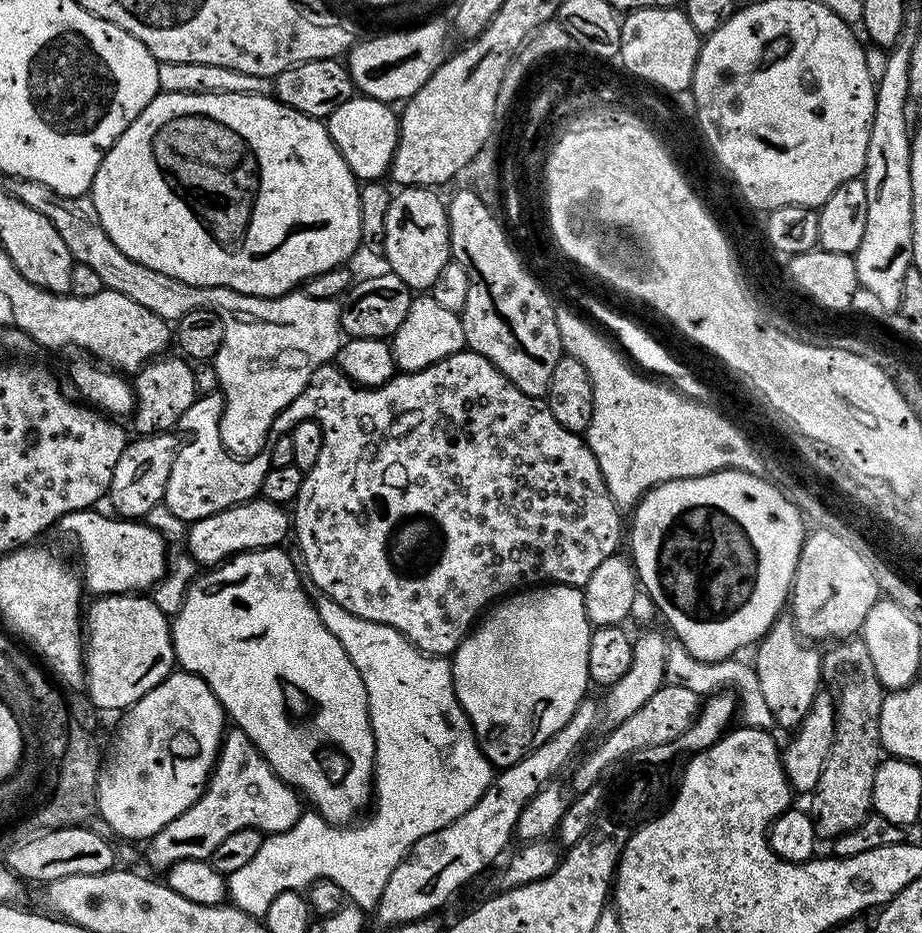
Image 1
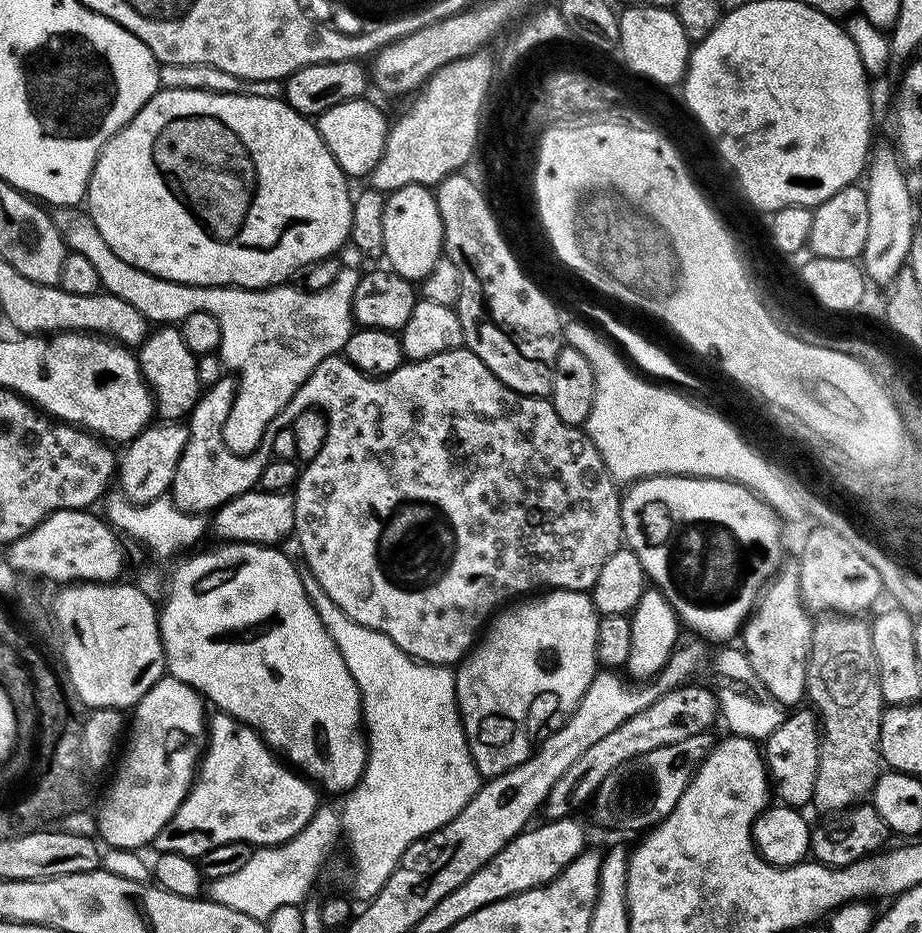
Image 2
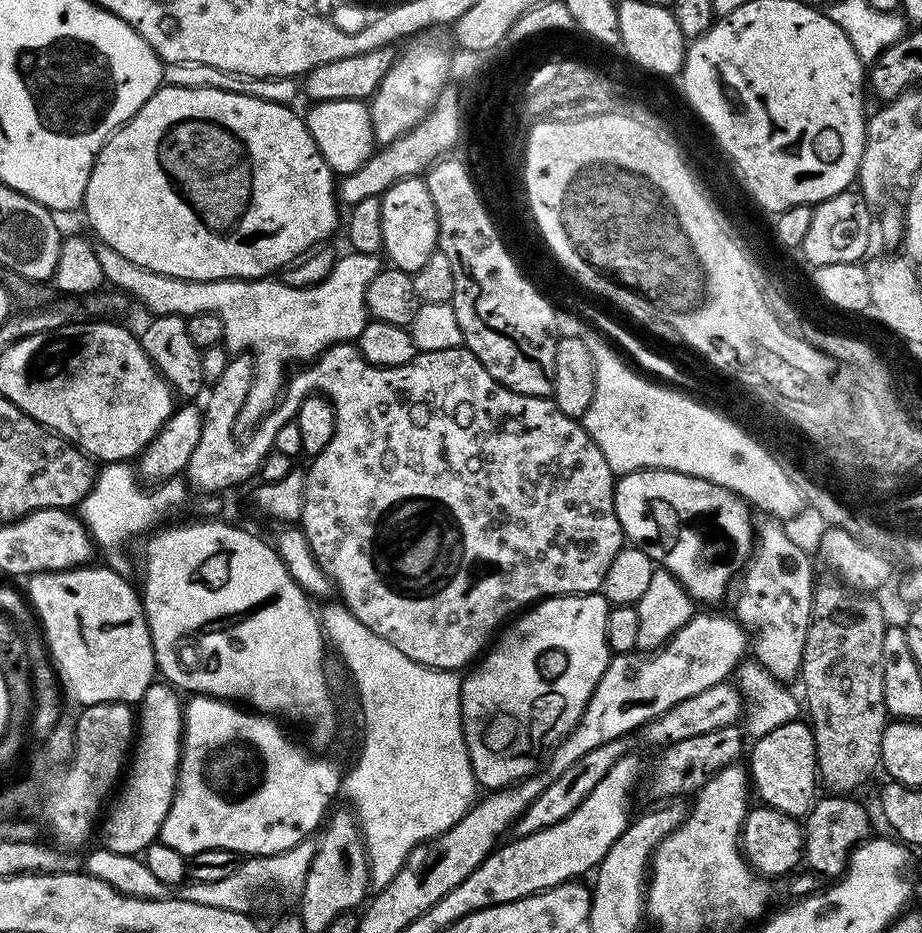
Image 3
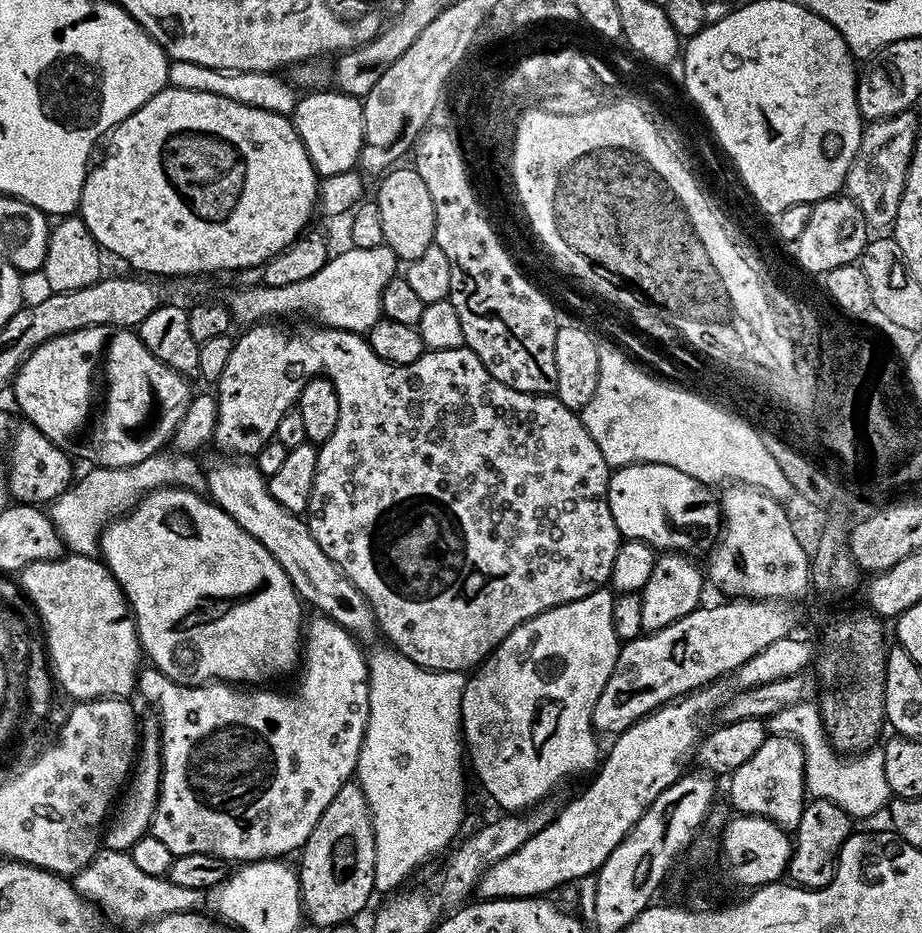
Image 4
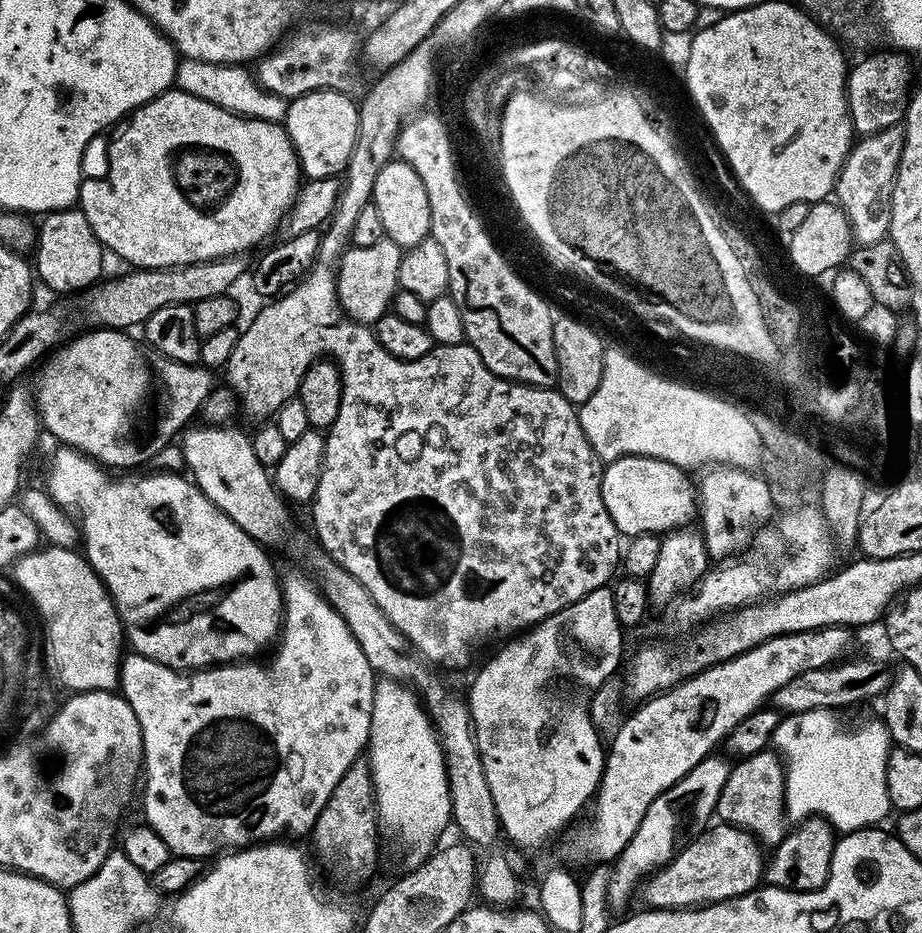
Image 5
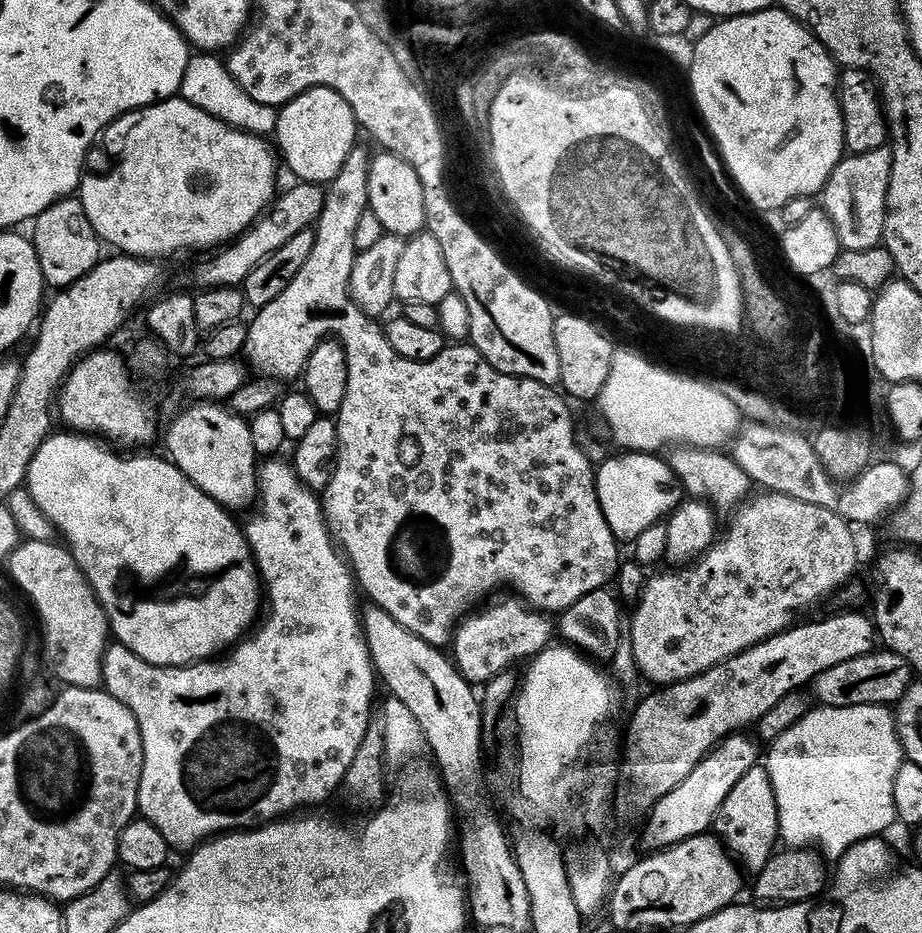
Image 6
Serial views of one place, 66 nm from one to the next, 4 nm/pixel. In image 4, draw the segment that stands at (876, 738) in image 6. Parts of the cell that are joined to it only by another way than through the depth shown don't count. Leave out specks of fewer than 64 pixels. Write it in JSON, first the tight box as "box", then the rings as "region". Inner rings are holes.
{"box":[770,702,890,816],"region":[[[805,702],[795,704],[786,710],[782,710],[771,716],[770,728],[773,733],[793,736],[799,742],[804,751],[804,787],[807,795],[821,800],[832,800],[842,810],[846,810],[849,816],[872,816],[876,811],[883,809],[889,803],[890,793],[886,774],[884,773],[884,753],[880,750],[869,750],[859,754],[844,755],[836,751],[828,742],[824,734],[824,727],[820,721],[820,709],[815,703]]]}

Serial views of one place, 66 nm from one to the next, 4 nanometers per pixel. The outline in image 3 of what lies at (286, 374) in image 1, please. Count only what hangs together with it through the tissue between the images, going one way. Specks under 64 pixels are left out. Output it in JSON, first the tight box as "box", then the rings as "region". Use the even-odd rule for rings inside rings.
{"box":[96,243,382,430],"region":[[[97,243],[96,253],[105,281],[131,299],[136,298],[149,308],[149,313],[175,312],[187,318],[193,312],[213,312],[224,326],[223,343],[229,353],[251,355],[252,371],[236,419],[244,430],[254,428],[271,408],[276,407],[286,387],[284,371],[291,360],[311,362],[328,348],[359,338],[370,319],[366,290],[382,267],[379,255],[349,251],[348,256],[341,255],[337,259],[334,270],[330,270],[322,282],[309,288],[295,288],[286,286],[280,278],[183,280],[135,266],[105,244]]]}

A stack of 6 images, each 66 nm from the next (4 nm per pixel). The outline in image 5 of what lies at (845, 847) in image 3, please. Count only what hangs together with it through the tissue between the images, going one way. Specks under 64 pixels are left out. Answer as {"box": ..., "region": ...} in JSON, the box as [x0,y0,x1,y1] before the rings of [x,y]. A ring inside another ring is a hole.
{"box":[763,816,838,892],"region":[[[810,816],[799,821],[784,837],[781,844],[771,849],[764,865],[763,883],[772,890],[785,892],[816,892],[832,874],[832,855],[838,833],[832,823],[822,816]]]}

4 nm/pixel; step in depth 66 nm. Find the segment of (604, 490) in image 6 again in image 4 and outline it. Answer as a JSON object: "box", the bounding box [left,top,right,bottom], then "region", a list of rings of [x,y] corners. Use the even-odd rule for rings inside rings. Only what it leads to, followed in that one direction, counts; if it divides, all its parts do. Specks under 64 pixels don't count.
{"box":[608,464,722,553],"region":[[[627,464],[624,468],[617,468],[608,477],[608,501],[610,502],[610,514],[614,514],[614,522],[618,526],[621,537],[629,540],[641,540],[644,544],[649,544],[654,550],[663,550],[665,553],[679,552],[683,553],[688,547],[695,542],[699,536],[704,536],[708,532],[708,528],[719,529],[722,524],[721,509],[718,507],[717,501],[713,498],[713,489],[707,484],[703,484],[700,480],[690,478],[690,474],[682,474],[682,470],[674,470],[674,466],[666,466],[665,464]]]}

